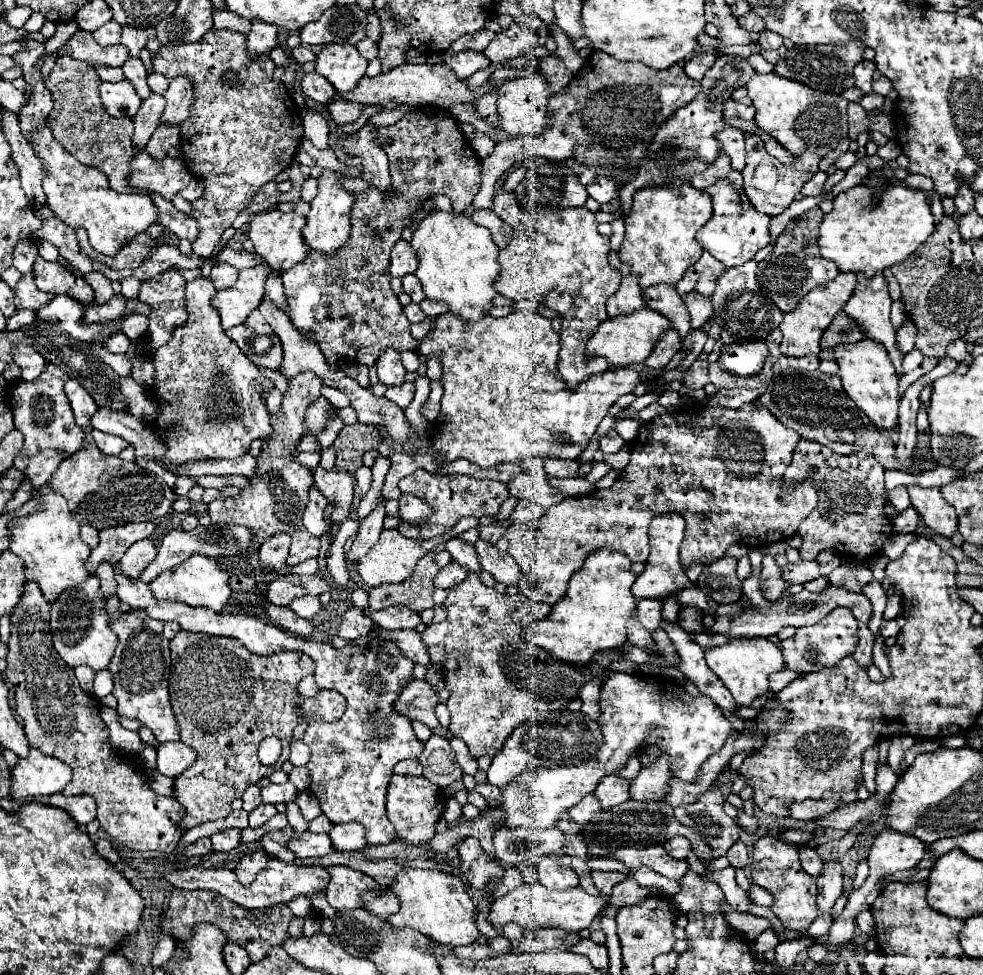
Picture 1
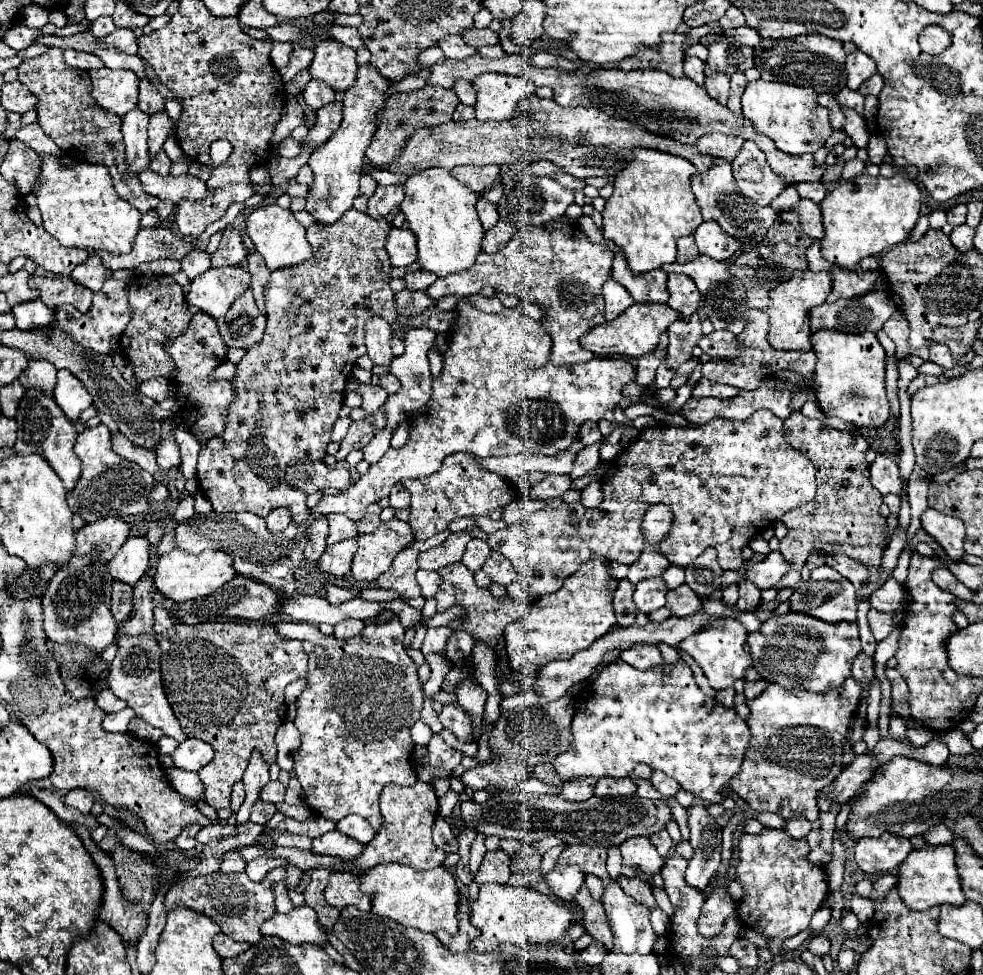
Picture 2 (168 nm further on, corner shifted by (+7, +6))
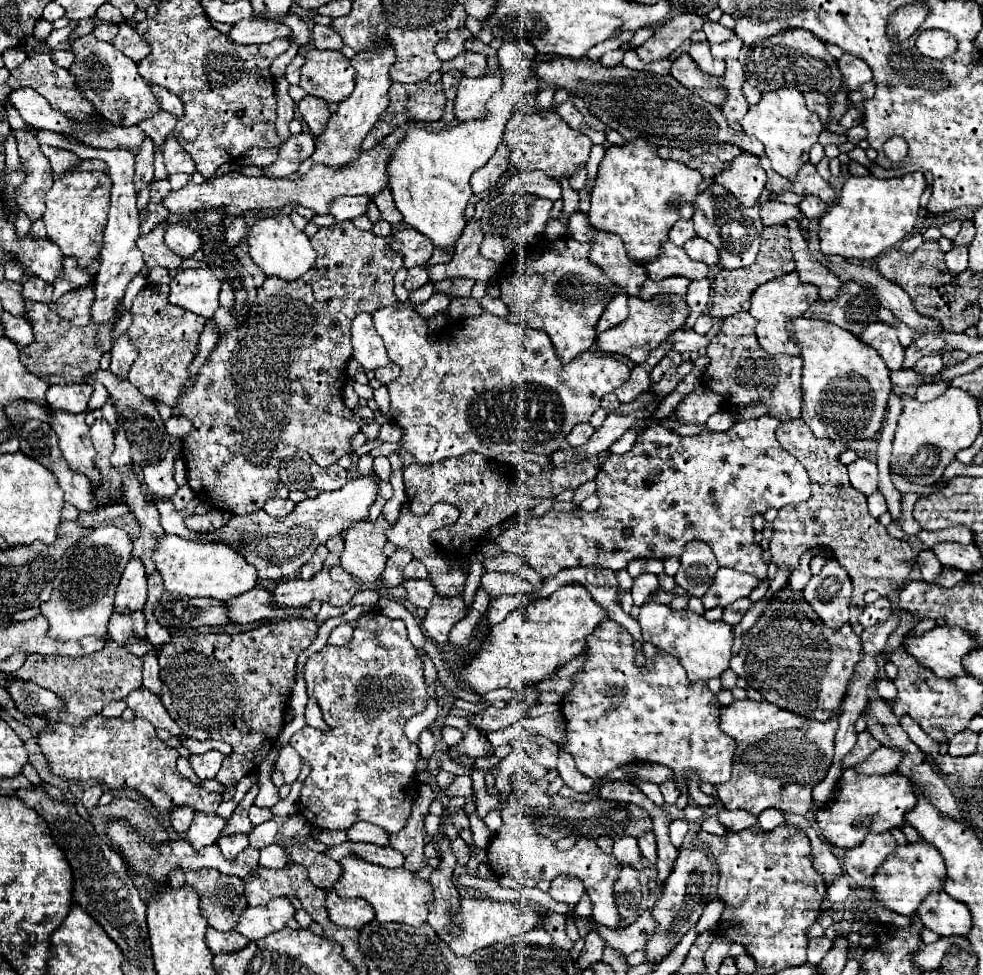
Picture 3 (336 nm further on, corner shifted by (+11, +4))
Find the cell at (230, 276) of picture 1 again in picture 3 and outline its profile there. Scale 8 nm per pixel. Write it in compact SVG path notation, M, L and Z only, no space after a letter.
M234 217L234 221L226 227L226 241L230 247L238 245L242 239L246 239L246 233L248 233L248 225L244 221L244 217Z

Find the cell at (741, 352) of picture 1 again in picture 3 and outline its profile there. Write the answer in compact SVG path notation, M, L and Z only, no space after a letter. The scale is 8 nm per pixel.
M678 329L672 333L672 351L684 353L684 351L704 351L708 347L708 337L698 335L692 329Z

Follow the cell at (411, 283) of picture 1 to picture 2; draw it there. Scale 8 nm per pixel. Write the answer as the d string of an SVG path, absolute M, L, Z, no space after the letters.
M410 271L410 273L406 273L406 277L404 277L404 285L406 285L406 289L410 289L410 291L424 291L424 289L428 289L436 279L438 279L438 277L436 277L434 273L428 273L428 271Z

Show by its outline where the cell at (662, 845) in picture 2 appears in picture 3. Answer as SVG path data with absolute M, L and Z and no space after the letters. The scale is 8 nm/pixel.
M654 833L640 835L640 839L638 839L638 847L640 847L642 855L644 855L650 863L656 863L656 839L654 839Z

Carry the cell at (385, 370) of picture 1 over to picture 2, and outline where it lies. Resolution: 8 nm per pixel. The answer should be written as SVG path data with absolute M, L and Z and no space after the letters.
M372 317L366 323L366 347L368 357L374 361L374 365L390 365L394 355L390 351L390 327L382 317Z

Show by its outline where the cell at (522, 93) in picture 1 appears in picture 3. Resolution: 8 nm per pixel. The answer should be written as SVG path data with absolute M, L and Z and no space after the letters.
M486 75L486 77L462 77L458 83L456 91L456 101L454 101L454 115L458 121L470 121L470 119L480 119L484 115L484 105L486 101L500 91L502 79L496 75Z

